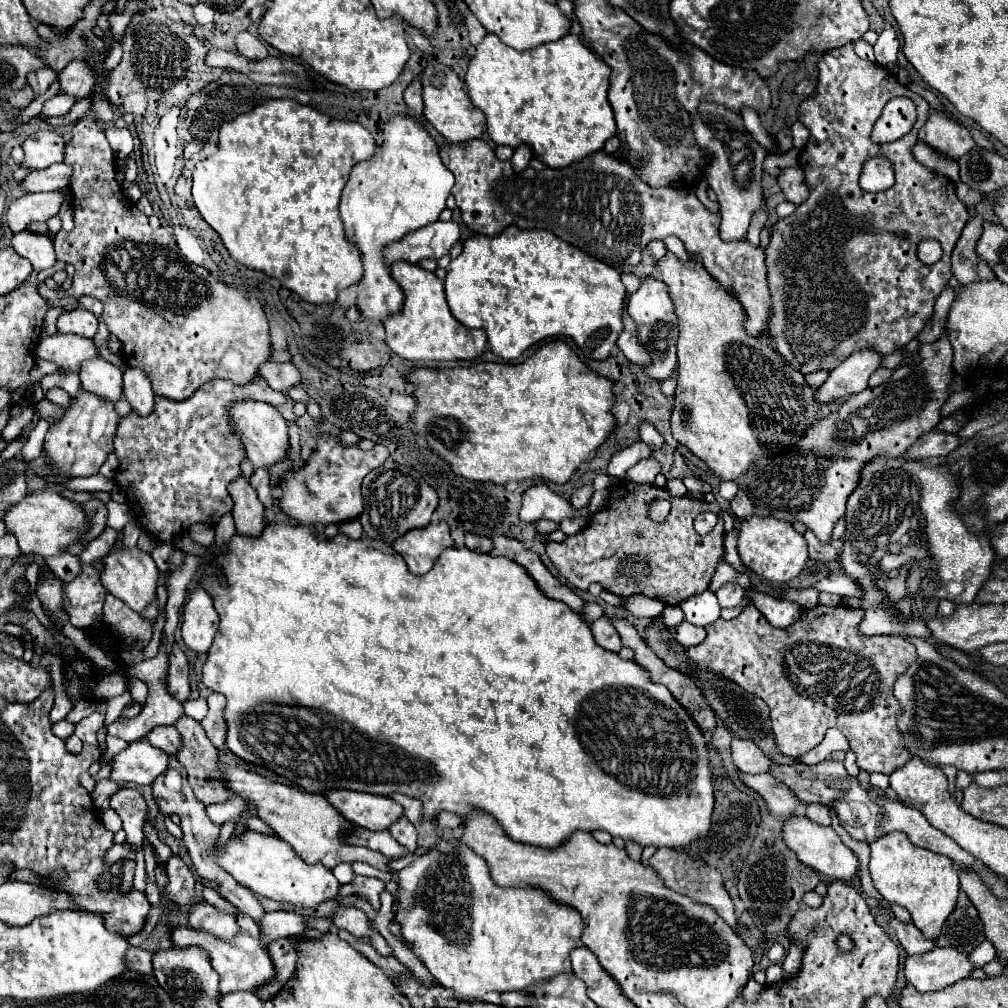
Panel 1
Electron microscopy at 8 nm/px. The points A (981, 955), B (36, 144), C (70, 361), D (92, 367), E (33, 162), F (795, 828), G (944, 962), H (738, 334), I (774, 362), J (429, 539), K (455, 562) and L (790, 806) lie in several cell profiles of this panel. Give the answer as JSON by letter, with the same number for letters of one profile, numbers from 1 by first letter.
{"A":1,"B":2,"C":3,"D":4,"E":2,"F":5,"G":6,"H":7,"I":7,"J":8,"K":9,"L":10}

